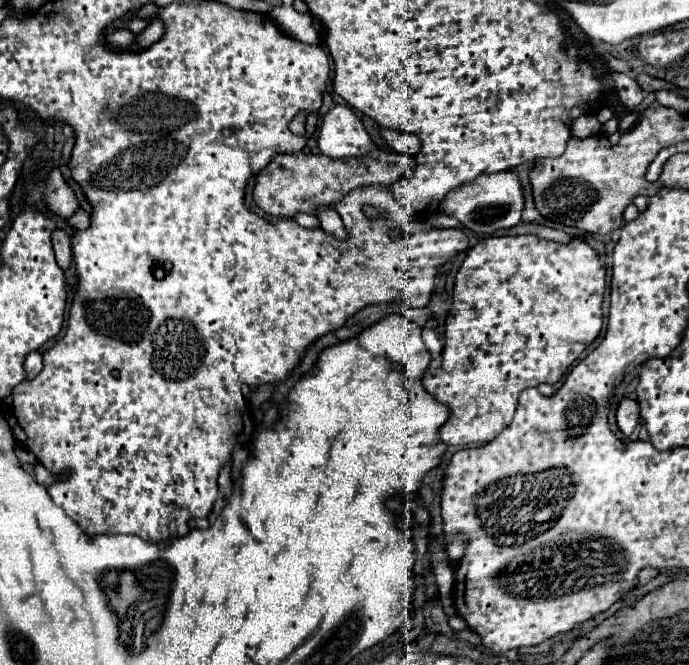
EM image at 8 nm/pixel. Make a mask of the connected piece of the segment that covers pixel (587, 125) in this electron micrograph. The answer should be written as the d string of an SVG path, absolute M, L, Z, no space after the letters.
M590 113L580 115L580 117L574 119L572 125L570 125L570 131L572 131L574 137L590 137L590 135L600 133L600 129L602 129L602 125L600 125L600 123L596 121L596 117L590 115Z

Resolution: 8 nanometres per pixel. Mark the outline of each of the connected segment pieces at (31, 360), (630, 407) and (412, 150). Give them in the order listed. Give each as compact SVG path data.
M34 351L34 353L30 353L30 355L26 357L26 361L24 361L26 379L28 379L28 381L34 379L34 377L40 373L40 369L42 369L42 355L40 355L38 351Z
M622 399L620 405L618 405L616 421L618 421L620 431L622 431L624 435L630 435L630 433L634 431L634 427L638 425L638 421L640 421L638 401L634 401L634 399Z
M380 129L382 137L388 141L388 145L404 155L418 155L420 151L420 141L416 139L416 135L410 133L402 133L402 131L390 131L390 129Z

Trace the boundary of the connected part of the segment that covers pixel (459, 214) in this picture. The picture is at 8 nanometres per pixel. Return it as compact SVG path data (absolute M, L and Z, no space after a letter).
M498 171L478 177L474 183L464 183L458 191L450 191L440 203L440 209L456 217L464 227L480 235L492 235L498 229L514 227L520 223L524 211L524 189L516 171Z

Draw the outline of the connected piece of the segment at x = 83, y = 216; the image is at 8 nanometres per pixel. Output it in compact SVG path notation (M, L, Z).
M78 209L78 211L72 215L72 219L70 219L68 223L70 223L74 229L84 231L84 229L90 227L90 215L88 215L84 209Z

